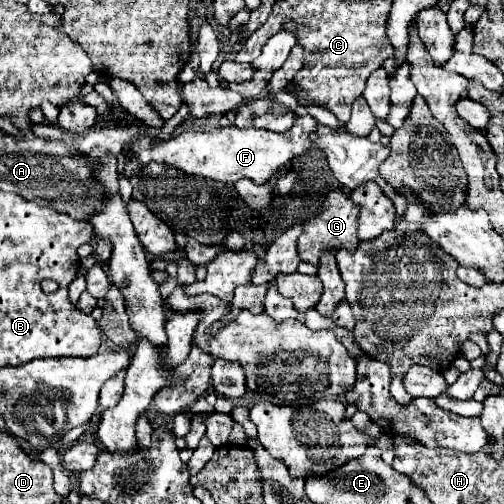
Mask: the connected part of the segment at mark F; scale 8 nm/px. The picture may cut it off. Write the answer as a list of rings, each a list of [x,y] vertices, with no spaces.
[[[303,116],[297,118],[291,130],[287,130],[285,134],[259,128],[239,130],[237,126],[231,126],[231,128],[213,128],[209,132],[183,130],[181,134],[163,144],[155,144],[155,140],[149,136],[139,136],[131,146],[135,158],[127,162],[125,176],[127,178],[133,176],[137,170],[141,170],[141,166],[149,162],[167,162],[175,168],[181,168],[187,174],[197,174],[217,182],[237,182],[241,178],[249,178],[255,184],[265,184],[277,170],[287,166],[293,158],[311,152],[313,132],[317,132],[317,120],[311,116]]]

